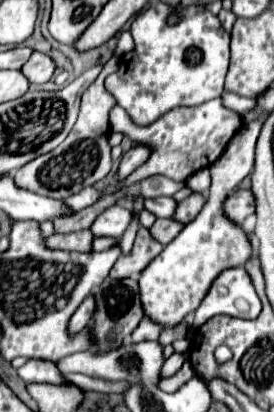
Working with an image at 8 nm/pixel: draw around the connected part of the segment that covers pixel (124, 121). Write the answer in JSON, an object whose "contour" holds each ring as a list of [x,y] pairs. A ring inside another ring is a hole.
{"contour":[[[215,98],[215,100],[209,100],[209,102],[203,102],[201,106],[195,106],[195,108],[181,108],[181,110],[171,110],[169,114],[161,116],[157,122],[153,122],[151,126],[137,126],[131,116],[119,106],[115,104],[111,108],[111,114],[109,114],[109,126],[113,132],[123,132],[125,136],[129,136],[133,142],[139,142],[139,144],[147,144],[153,148],[153,154],[151,158],[139,166],[135,172],[131,172],[123,182],[119,182],[117,186],[109,186],[105,190],[95,190],[93,186],[91,188],[85,188],[81,192],[77,192],[75,196],[63,200],[73,212],[79,212],[91,204],[95,204],[101,196],[105,194],[115,194],[119,192],[121,188],[127,188],[131,184],[137,184],[141,182],[143,178],[149,178],[149,176],[167,176],[171,180],[187,180],[193,172],[201,170],[201,168],[207,168],[211,166],[219,154],[223,154],[225,146],[229,144],[229,140],[239,132],[241,128],[241,118],[239,114],[233,114],[231,110],[225,110],[221,106],[221,98]]]}

